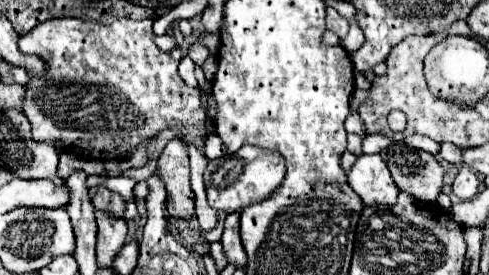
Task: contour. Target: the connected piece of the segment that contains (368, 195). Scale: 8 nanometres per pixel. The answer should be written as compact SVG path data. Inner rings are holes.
M379 154L359 156L347 178L365 206L393 206L397 202L399 188Z

